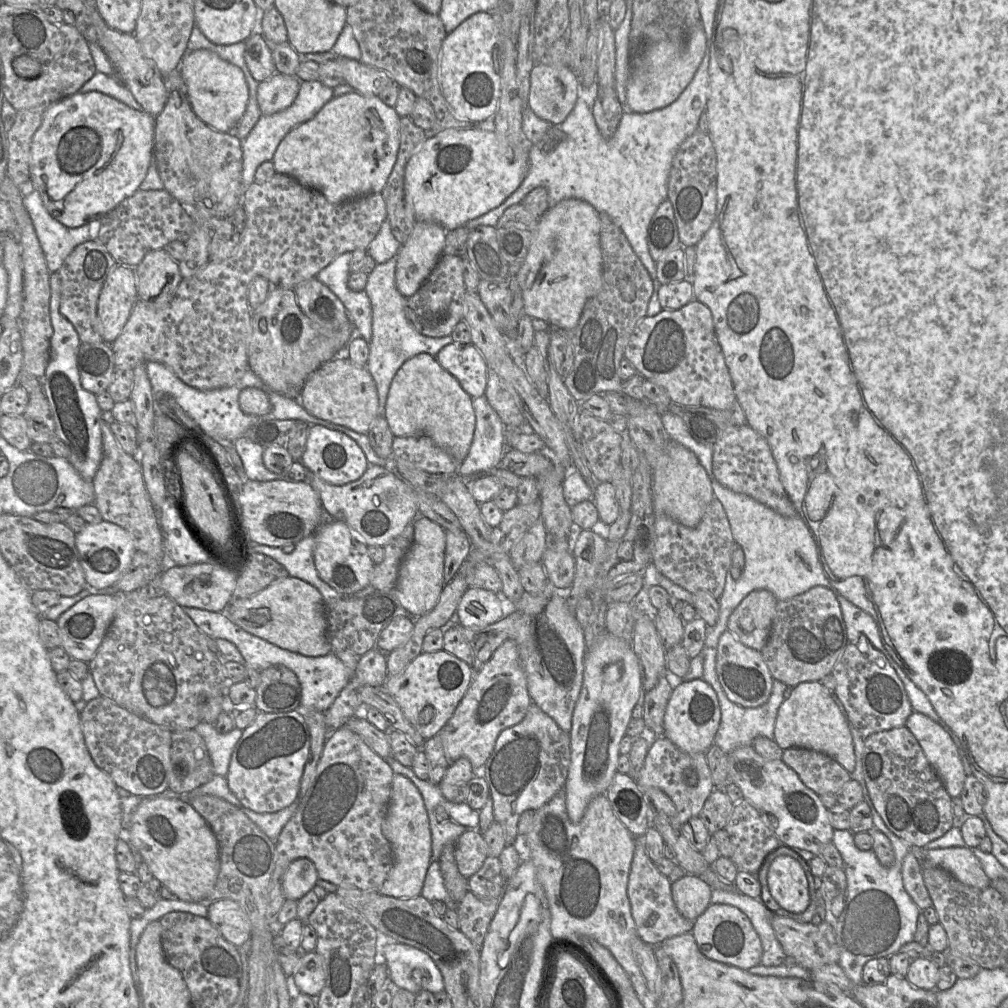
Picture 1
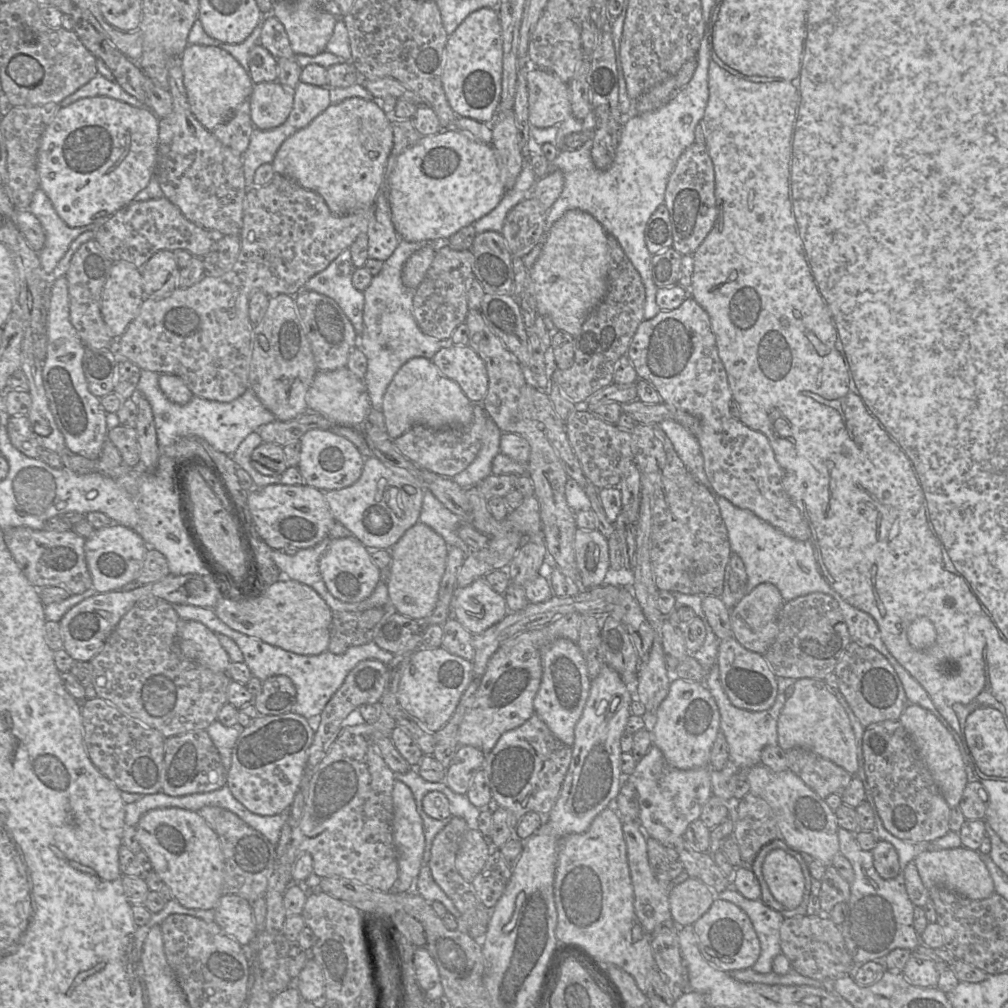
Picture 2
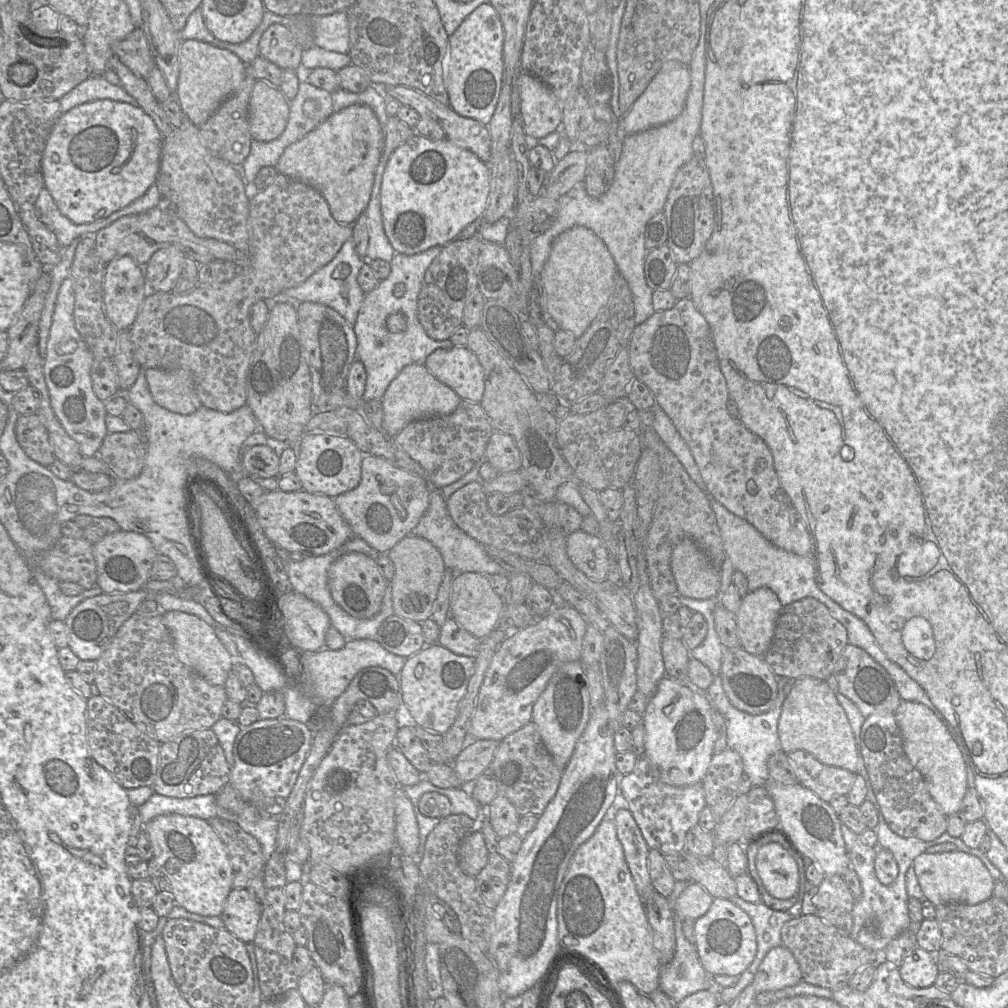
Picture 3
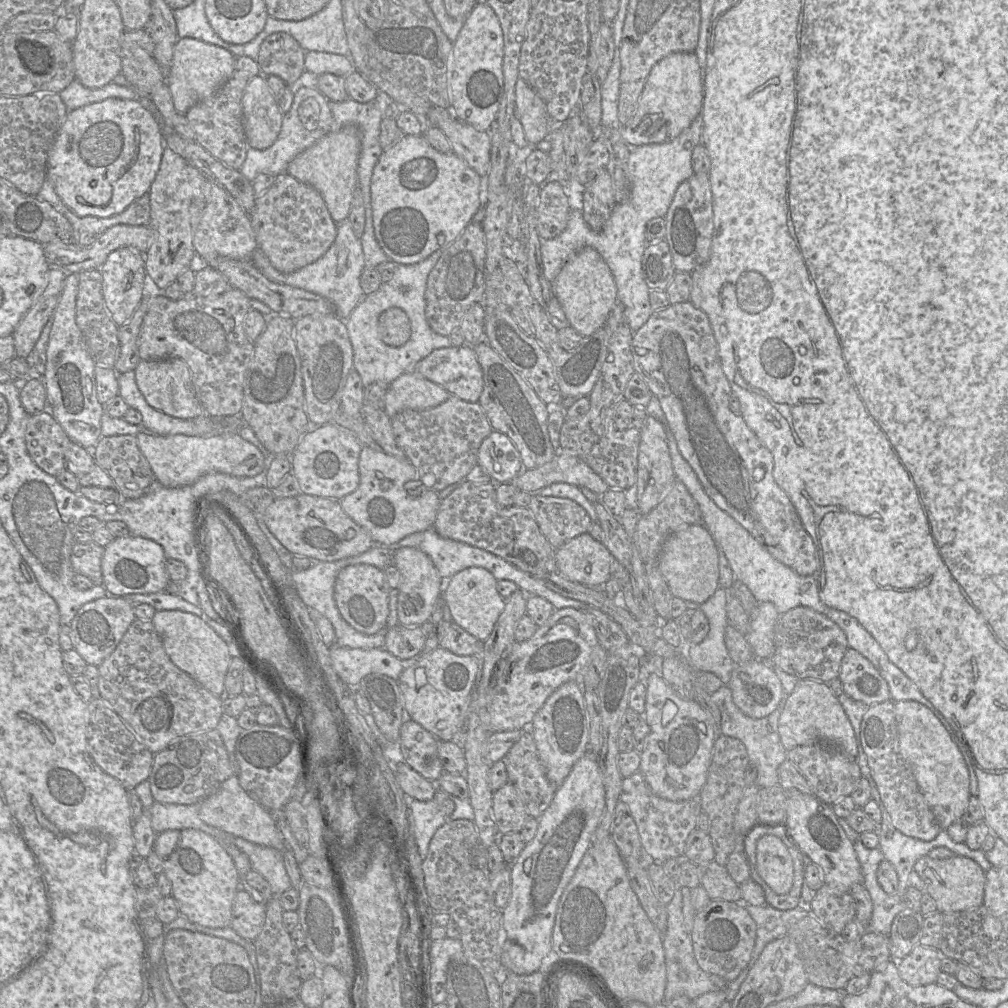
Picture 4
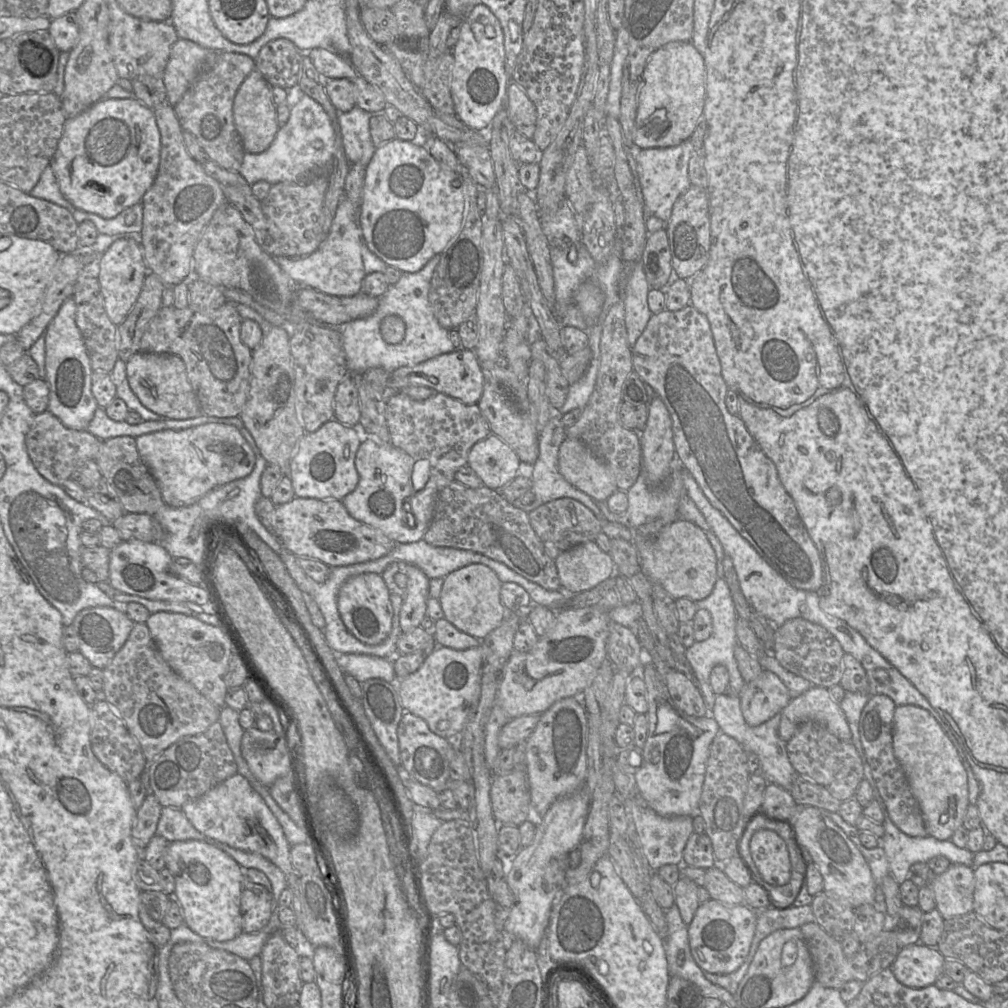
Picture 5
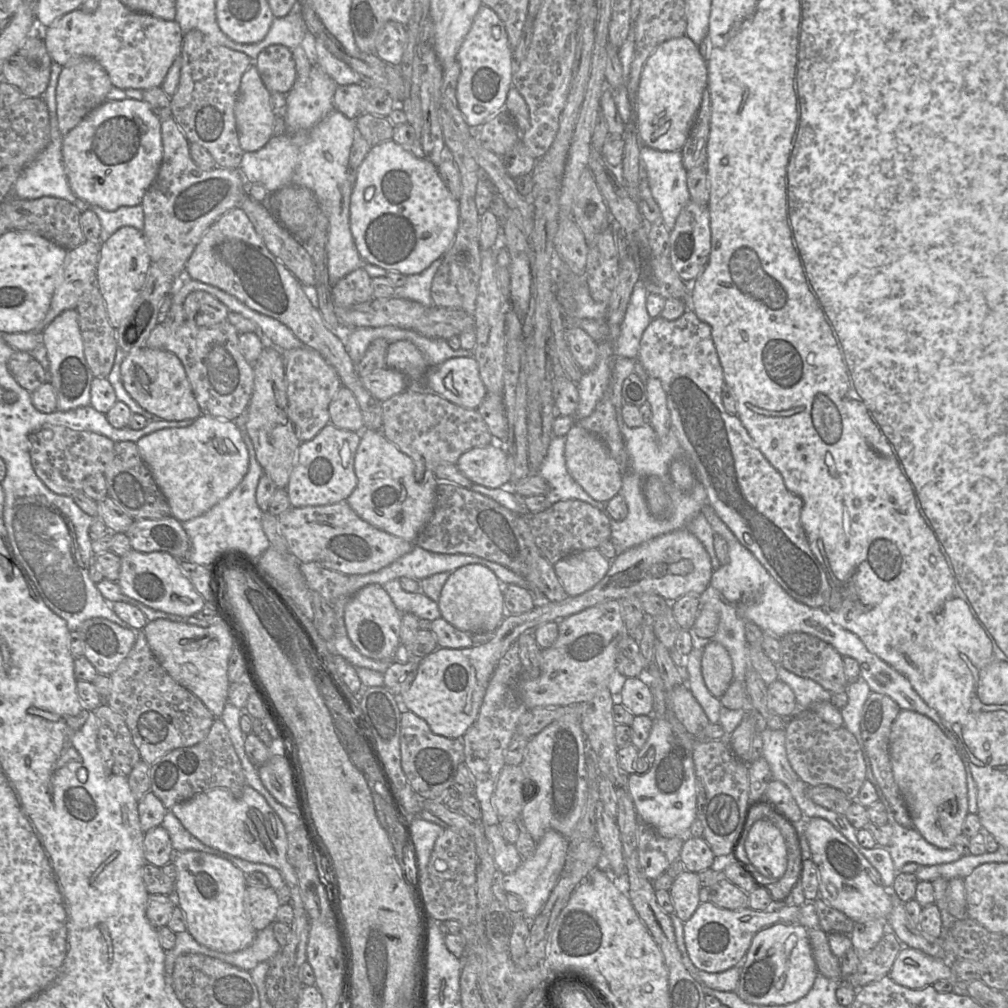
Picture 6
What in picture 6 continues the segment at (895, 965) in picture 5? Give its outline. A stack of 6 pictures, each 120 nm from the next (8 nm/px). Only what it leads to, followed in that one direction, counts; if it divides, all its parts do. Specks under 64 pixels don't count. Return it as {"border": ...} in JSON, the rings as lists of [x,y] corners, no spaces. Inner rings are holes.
{"border":[[[902,946],[900,949],[889,977],[895,983],[910,989],[922,989],[938,980],[957,982],[947,958],[932,957],[921,950],[907,946]]]}

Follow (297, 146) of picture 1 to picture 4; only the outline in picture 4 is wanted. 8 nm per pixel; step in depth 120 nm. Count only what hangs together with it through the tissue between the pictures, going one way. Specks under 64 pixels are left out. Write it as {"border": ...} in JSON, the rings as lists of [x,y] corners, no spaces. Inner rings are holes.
{"border":[[[355,126],[332,131],[310,148],[296,156],[286,173],[316,189],[324,199],[335,223],[348,219],[354,191],[358,188],[358,158],[361,150],[360,132]]]}

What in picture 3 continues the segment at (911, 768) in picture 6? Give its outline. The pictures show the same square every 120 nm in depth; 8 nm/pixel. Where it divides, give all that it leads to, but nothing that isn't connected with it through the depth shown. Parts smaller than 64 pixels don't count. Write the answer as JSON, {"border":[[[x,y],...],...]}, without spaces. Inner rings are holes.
{"border":[[[901,701],[895,717],[903,738],[904,751],[912,765],[922,774],[930,795],[946,816],[960,811],[968,790],[967,772],[962,754],[954,741],[955,731],[947,719],[936,710],[944,723],[923,703]]]}

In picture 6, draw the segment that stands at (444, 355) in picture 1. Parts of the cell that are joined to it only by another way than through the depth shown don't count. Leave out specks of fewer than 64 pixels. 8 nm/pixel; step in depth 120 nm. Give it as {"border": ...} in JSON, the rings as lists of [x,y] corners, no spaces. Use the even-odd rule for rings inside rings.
{"border":[[[454,357],[427,372],[426,386],[449,402],[466,409],[477,409],[487,390],[473,357]],[[384,369],[362,377],[361,382],[369,393],[381,402],[407,390],[405,376],[391,369]]]}

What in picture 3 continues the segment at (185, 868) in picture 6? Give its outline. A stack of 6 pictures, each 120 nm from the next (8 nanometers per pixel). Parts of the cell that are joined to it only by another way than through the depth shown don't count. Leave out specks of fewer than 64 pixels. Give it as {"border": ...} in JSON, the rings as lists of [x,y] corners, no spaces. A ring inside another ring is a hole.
{"border":[[[166,814],[160,815],[149,821],[147,824],[144,824],[144,831],[147,833],[147,836],[150,839],[151,845],[153,847],[153,858],[159,863],[163,875],[168,879],[172,888],[172,897],[175,903],[191,913],[195,913],[202,916],[221,916],[224,908],[227,897],[230,891],[233,889],[233,870],[230,864],[230,859],[226,848],[221,841],[220,837],[217,835],[216,831],[210,825],[207,820],[192,817],[192,816],[183,816],[180,814]]]}

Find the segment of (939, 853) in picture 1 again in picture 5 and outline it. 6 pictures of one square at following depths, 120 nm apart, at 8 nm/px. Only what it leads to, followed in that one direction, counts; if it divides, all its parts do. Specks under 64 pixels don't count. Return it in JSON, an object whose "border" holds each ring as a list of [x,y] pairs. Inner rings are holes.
{"border":[[[926,862],[911,865],[910,874],[926,880],[935,895],[936,909],[943,919],[973,911],[974,869],[963,864],[952,864],[941,874],[934,874]]]}

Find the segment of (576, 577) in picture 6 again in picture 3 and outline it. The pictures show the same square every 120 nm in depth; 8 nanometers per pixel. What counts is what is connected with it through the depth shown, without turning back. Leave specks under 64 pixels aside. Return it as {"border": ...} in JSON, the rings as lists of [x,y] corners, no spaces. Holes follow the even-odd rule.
{"border":[[[577,530],[567,536],[566,551],[573,565],[589,579],[596,582],[607,579],[609,558],[598,536]]]}

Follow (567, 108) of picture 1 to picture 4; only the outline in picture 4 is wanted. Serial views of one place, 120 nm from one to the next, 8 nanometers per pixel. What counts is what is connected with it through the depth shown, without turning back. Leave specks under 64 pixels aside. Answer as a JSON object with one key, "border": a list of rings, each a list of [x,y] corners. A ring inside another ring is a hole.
{"border":[[[518,78],[515,86],[514,116],[521,122],[526,139],[537,144],[551,132],[551,119],[540,96]]]}

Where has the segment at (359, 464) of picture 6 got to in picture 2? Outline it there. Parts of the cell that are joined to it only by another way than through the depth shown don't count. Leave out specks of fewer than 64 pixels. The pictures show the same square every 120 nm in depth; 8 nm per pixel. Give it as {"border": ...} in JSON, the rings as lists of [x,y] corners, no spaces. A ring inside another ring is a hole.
{"border":[[[375,456],[365,458],[359,479],[352,485],[322,491],[335,521],[346,527],[365,547],[370,550],[387,549],[419,521],[424,487],[417,486],[414,479],[391,469]],[[390,488],[399,490],[399,506],[402,516],[397,516],[386,503],[386,492]]]}

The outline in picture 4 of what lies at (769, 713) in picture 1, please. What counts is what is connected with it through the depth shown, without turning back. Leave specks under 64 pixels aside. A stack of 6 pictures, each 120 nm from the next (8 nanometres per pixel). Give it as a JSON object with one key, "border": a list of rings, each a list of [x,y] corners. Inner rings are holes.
{"border":[[[723,684],[716,692],[711,694],[712,701],[718,706],[721,713],[719,734],[737,738],[744,744],[749,763],[754,764],[757,769],[755,783],[760,788],[779,785],[778,767],[787,759],[787,750],[784,748],[778,732],[779,718],[784,709],[787,697],[784,695],[778,707],[768,716],[751,718],[736,706],[728,685]]]}

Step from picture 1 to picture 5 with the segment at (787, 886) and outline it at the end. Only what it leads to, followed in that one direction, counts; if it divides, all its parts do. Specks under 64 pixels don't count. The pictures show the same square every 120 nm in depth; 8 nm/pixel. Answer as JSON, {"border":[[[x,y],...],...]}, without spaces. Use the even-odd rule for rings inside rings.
{"border":[[[772,830],[756,831],[749,843],[751,857],[760,877],[773,886],[787,884],[791,863],[785,841]]]}

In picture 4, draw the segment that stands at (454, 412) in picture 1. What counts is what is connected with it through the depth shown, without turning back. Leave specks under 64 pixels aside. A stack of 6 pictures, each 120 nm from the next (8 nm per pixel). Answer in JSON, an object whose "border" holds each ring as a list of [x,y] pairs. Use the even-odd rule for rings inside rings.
{"border":[[[413,370],[400,375],[388,387],[384,411],[392,418],[406,410],[426,410],[445,402],[451,394]]]}

